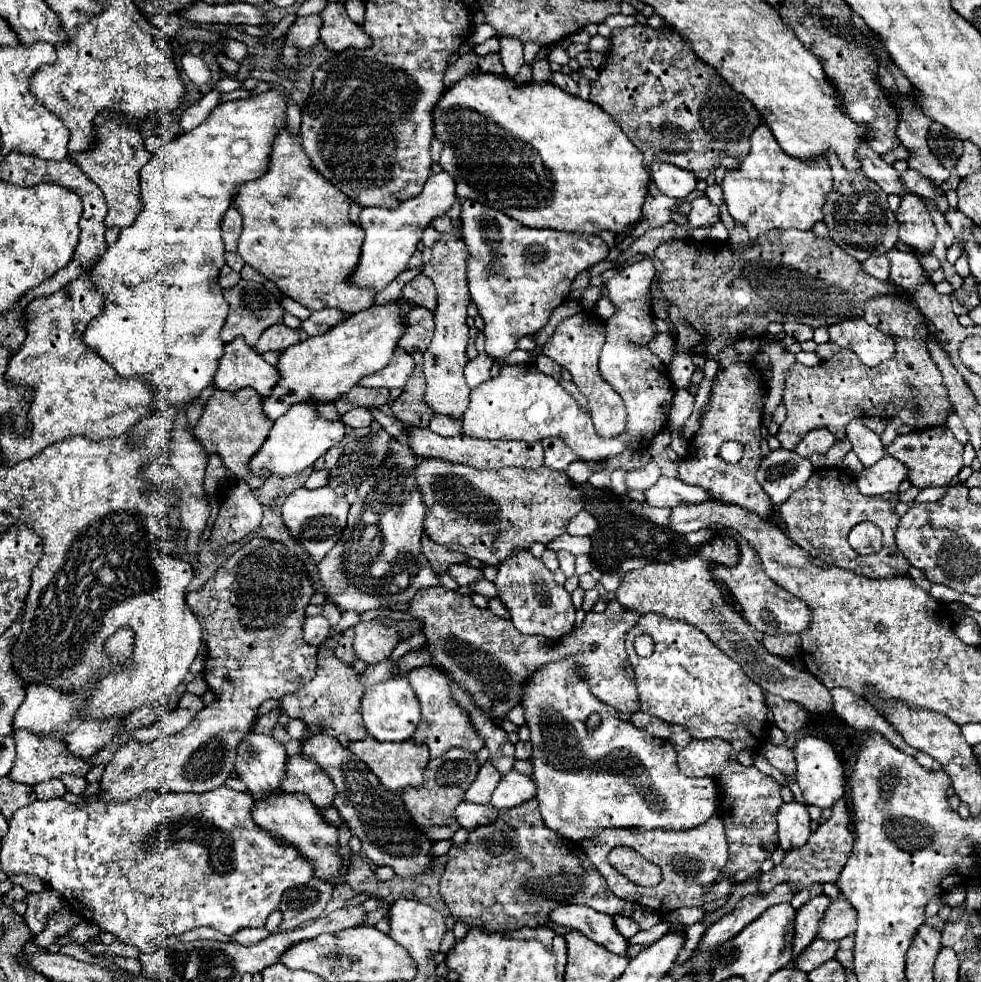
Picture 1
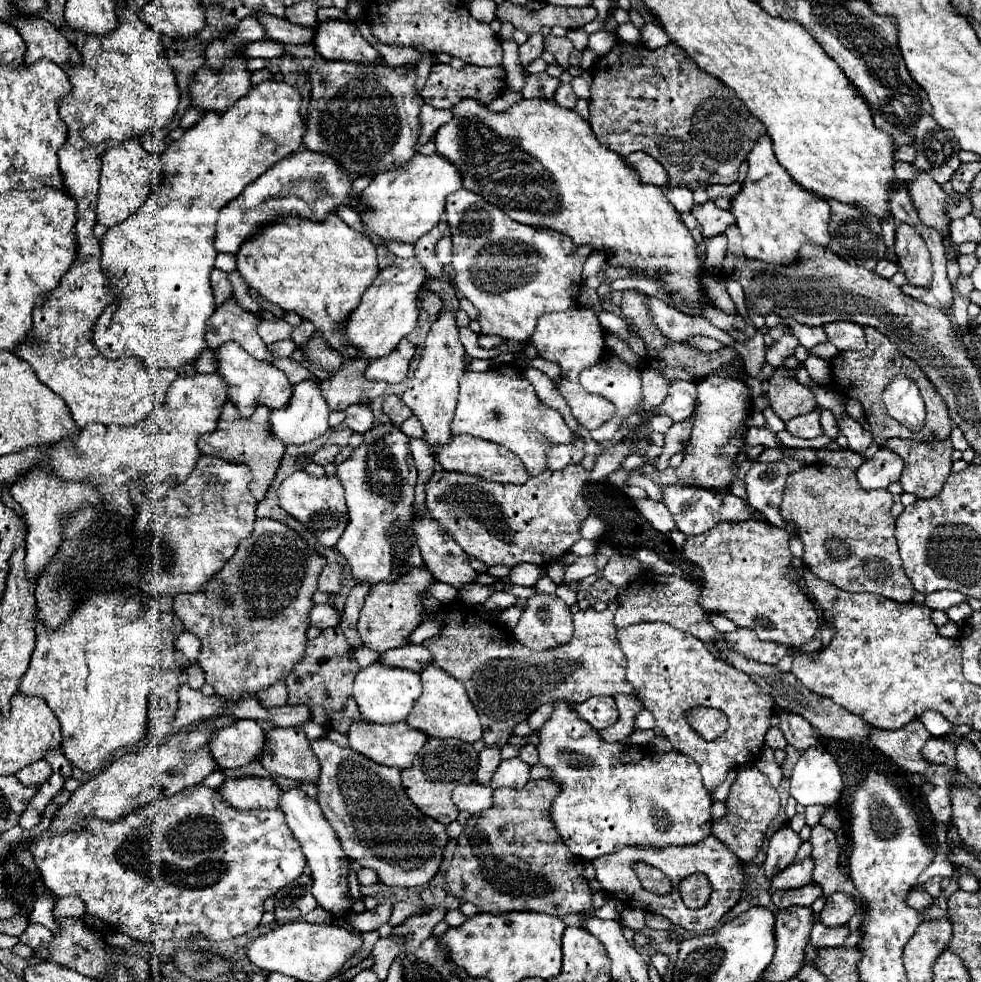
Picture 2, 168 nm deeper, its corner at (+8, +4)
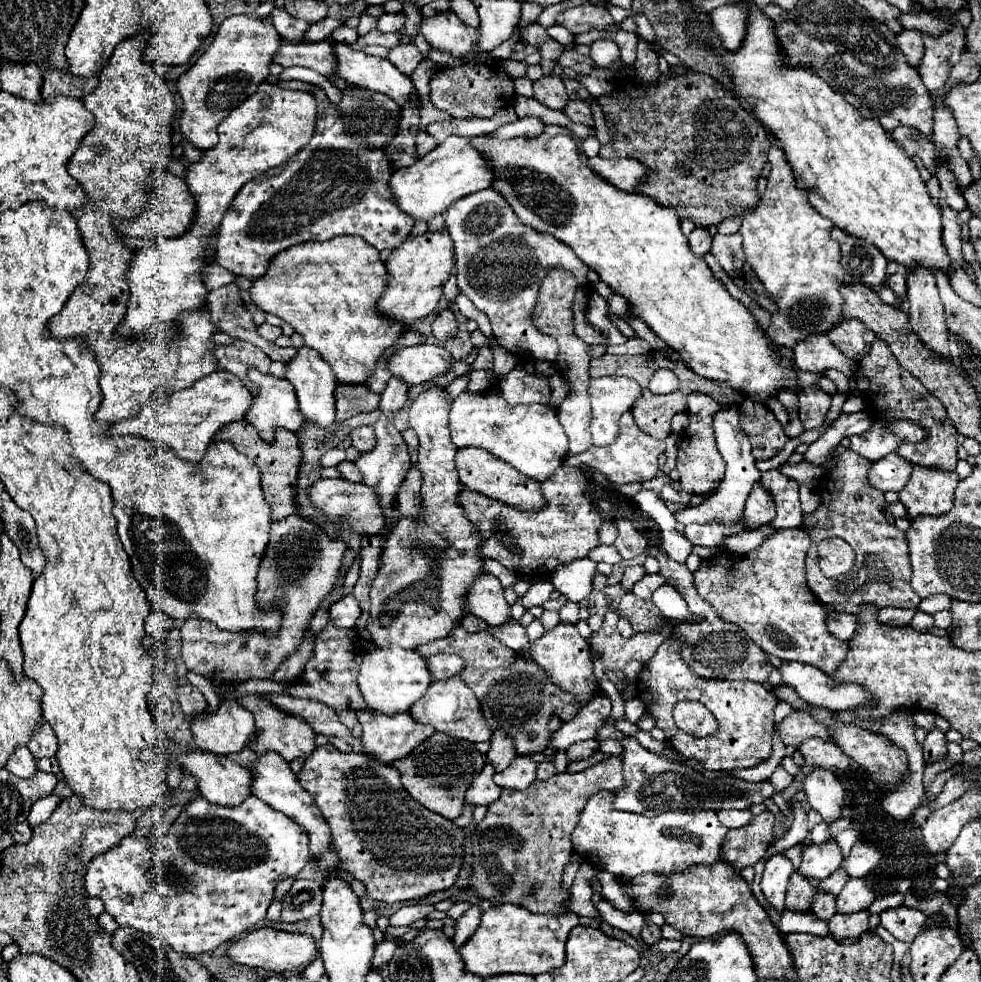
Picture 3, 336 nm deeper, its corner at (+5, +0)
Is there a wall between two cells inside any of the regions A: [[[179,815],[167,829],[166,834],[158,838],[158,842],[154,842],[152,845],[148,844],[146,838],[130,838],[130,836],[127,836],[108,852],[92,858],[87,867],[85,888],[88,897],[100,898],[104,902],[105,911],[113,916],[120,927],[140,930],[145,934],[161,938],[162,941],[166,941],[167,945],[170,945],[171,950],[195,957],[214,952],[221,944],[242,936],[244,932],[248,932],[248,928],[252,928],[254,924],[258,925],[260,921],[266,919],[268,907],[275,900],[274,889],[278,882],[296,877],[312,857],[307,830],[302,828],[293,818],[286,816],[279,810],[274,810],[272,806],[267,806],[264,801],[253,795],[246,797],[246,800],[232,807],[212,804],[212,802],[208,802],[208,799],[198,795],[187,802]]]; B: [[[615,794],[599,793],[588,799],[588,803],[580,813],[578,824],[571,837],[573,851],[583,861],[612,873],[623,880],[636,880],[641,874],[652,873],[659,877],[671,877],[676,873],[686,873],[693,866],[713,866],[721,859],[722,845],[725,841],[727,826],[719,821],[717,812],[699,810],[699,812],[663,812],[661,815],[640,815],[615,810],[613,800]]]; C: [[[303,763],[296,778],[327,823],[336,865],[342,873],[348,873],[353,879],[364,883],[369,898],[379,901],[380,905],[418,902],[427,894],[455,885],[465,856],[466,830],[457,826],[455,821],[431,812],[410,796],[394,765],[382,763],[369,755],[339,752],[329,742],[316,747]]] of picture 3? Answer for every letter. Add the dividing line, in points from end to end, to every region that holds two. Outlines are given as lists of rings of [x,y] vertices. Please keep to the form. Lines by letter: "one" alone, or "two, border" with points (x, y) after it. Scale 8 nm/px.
A: one
B: one
C: one

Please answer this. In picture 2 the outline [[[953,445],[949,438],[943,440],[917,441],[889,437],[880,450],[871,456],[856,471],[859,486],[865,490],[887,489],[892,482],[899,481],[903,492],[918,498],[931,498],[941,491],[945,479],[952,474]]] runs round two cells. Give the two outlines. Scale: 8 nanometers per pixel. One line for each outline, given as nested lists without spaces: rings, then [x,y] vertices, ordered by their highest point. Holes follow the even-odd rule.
[[[889,437],[883,441],[882,448],[891,450],[905,461],[900,480],[903,492],[914,494],[918,498],[931,498],[941,491],[945,479],[952,474],[953,445],[949,438],[943,440],[917,441],[905,438]]]
[[[880,448],[856,471],[859,486],[865,490],[887,489],[892,482],[900,480],[905,461],[891,450]]]

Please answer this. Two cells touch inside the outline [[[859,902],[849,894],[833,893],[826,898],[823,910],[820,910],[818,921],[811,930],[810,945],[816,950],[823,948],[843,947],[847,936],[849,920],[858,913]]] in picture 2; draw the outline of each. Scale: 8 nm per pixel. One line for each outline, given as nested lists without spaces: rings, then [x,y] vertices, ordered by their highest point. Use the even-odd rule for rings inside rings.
[[[833,893],[830,898],[826,898],[826,904],[823,910],[820,910],[818,921],[829,928],[846,926],[853,915],[858,913],[858,907],[859,902],[851,895]]]
[[[816,921],[811,930],[809,944],[813,945],[817,951],[823,948],[843,947],[849,935],[848,926],[829,928],[829,926],[822,925],[822,922]]]

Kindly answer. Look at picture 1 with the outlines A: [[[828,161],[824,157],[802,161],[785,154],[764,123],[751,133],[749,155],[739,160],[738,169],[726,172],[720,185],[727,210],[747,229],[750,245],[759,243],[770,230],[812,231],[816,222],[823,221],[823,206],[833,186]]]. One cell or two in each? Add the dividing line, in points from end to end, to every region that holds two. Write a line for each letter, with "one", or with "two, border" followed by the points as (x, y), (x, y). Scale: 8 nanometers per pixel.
A: one

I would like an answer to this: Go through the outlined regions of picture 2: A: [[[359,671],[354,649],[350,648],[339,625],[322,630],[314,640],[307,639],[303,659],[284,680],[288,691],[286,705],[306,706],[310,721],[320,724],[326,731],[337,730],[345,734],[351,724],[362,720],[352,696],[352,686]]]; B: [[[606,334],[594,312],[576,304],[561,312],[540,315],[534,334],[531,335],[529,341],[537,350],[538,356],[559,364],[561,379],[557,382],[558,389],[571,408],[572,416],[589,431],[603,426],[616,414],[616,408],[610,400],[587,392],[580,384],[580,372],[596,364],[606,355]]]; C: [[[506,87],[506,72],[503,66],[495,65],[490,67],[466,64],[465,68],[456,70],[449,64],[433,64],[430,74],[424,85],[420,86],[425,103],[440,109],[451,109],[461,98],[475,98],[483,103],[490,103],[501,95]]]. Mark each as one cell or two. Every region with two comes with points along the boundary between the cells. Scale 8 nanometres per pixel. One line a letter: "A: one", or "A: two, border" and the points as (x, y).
A: one
B: one
C: one

